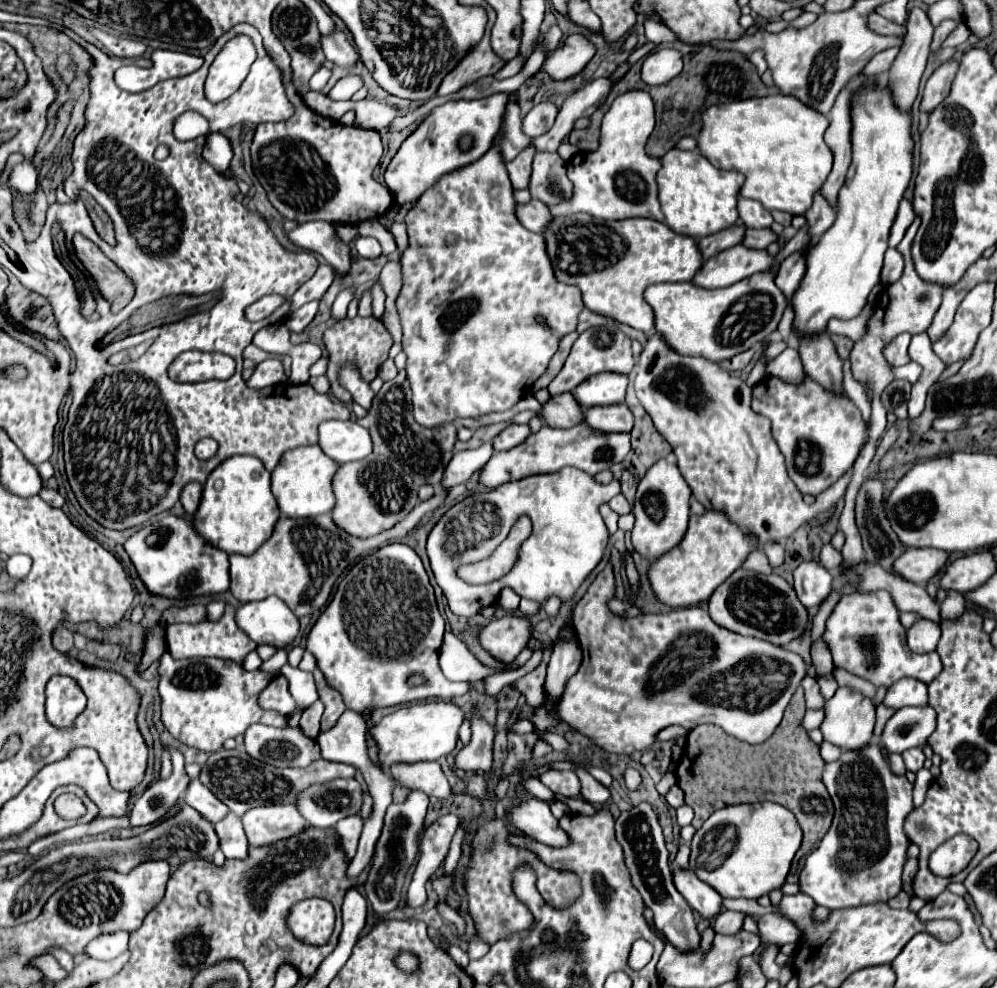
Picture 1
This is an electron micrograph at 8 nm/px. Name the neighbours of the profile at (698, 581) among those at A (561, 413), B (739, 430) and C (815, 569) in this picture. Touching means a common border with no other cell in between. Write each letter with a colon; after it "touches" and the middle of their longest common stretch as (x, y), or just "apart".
A: apart
B: touches (737, 523)
C: apart

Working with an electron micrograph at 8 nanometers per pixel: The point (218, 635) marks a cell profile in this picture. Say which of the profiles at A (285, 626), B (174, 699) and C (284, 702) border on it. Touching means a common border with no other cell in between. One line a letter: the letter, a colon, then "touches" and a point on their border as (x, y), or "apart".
A: touches (243, 630)
B: touches (202, 657)
C: apart

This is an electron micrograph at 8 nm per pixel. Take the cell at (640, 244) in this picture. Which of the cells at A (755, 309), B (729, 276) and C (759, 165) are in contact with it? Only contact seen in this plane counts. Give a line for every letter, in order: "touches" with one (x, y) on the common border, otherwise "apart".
A: touches (650, 304)
B: touches (698, 271)
C: apart

